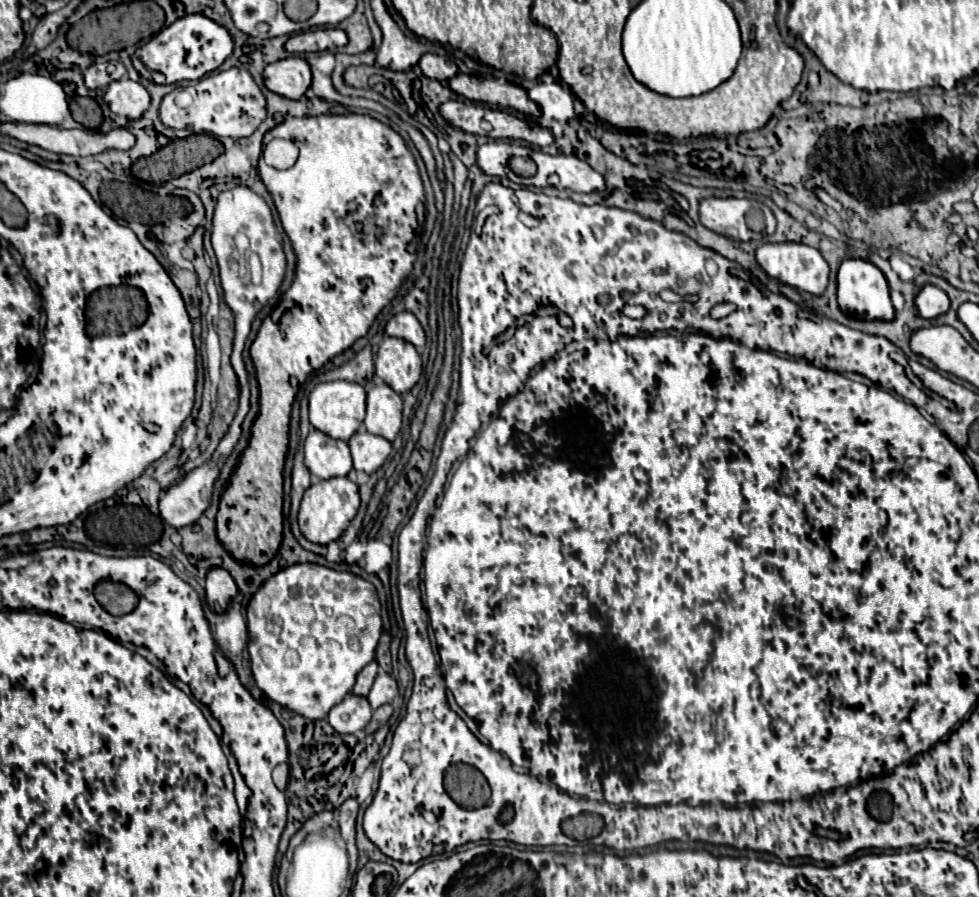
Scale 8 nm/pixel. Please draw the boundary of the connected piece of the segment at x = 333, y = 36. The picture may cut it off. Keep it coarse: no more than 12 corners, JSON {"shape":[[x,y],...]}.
{"shape":[[320,28],[290,36],[286,50],[302,54],[336,50],[348,42],[340,28]]}

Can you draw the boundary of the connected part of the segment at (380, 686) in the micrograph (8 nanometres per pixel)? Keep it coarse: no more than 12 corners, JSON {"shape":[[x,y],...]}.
{"shape":[[378,670],[368,694],[372,708],[392,702],[398,694],[396,680]]}

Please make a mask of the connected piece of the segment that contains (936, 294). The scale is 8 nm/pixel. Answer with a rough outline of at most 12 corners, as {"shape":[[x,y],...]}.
{"shape":[[924,284],[914,298],[916,310],[926,320],[950,308],[946,292]]}

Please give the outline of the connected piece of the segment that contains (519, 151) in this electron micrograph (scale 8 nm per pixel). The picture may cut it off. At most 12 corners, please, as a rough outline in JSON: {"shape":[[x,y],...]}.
{"shape":[[489,141],[476,152],[478,168],[488,176],[522,184],[508,168],[508,158],[523,156],[525,146]]}

